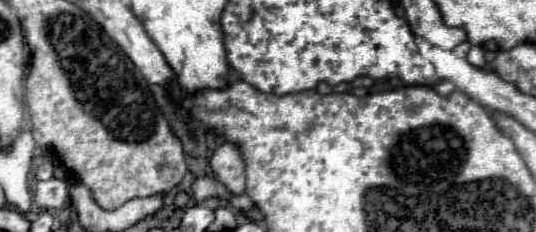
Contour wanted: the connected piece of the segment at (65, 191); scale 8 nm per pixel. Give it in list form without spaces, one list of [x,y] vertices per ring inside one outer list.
[[[49,179],[49,181],[37,181],[35,189],[35,203],[39,209],[59,209],[69,201],[69,187],[61,179]]]

